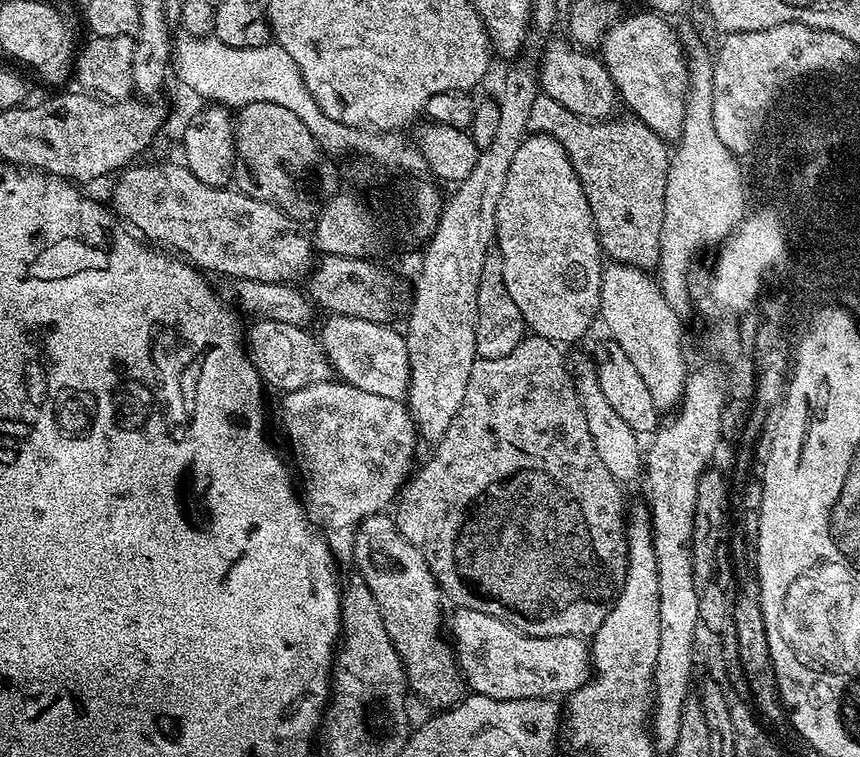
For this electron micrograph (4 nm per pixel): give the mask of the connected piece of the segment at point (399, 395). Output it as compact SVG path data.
M329 315L328 319L318 331L318 341L324 351L333 371L345 382L369 391L370 394L381 395L384 398L404 400L408 395L409 378L409 348L403 333L394 326L370 322L342 315Z

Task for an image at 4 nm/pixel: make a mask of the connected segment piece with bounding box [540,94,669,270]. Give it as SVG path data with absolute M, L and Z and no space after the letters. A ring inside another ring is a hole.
M540 94L540 134L546 128L556 128L556 135L553 138L568 140L566 154L582 182L582 190L586 194L586 202L590 202L590 214L594 218L596 233L600 239L601 253L609 261L618 264L629 264L635 268L652 270L660 263L660 239L662 238L662 218L666 210L666 178L668 177L669 161L660 160L660 147L662 141L650 126L645 128L624 128L624 124L617 124L614 118L603 122L586 120L584 117L579 120L572 120L568 116L570 110L560 112L556 108L558 102L552 104L554 98ZM548 112L556 112L556 120L560 124L552 124L552 116Z

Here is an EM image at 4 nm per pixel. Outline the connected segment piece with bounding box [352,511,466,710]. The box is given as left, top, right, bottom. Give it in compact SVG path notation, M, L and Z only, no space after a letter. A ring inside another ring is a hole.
M387 511L375 512L373 516L361 520L355 532L356 537L352 540L355 571L363 578L364 584L370 586L374 602L378 602L386 634L404 663L411 689L432 710L447 710L459 704L466 692L466 681L444 629L446 616L440 613L440 585L436 583L426 558L414 550Z

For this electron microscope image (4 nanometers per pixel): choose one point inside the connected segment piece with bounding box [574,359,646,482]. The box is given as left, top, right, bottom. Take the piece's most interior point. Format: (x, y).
(618, 445)

